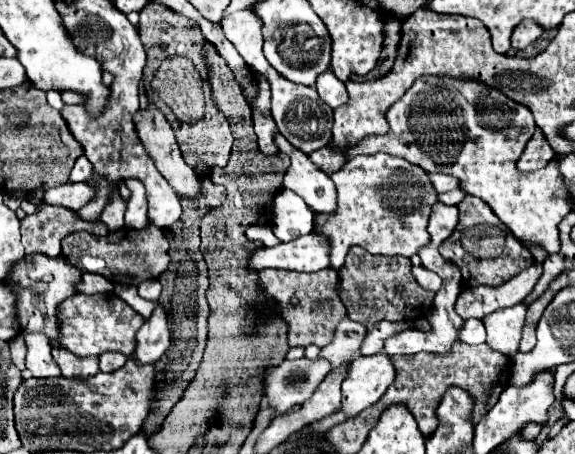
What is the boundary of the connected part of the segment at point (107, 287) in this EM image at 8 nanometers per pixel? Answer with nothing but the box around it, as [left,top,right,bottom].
[77,273,114,295]

